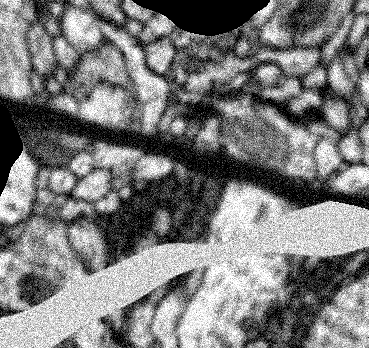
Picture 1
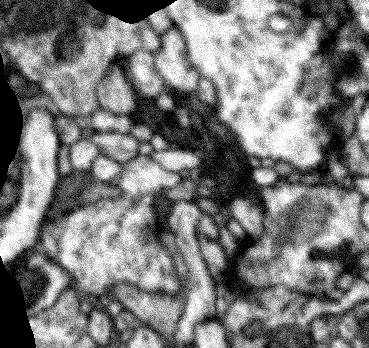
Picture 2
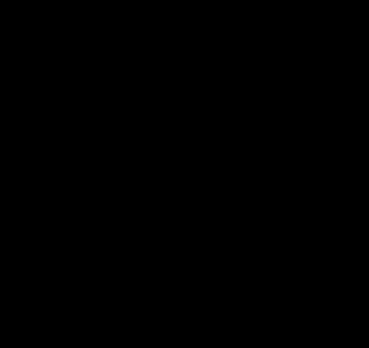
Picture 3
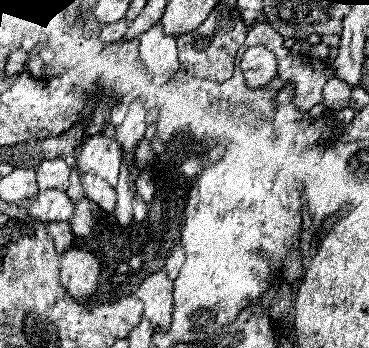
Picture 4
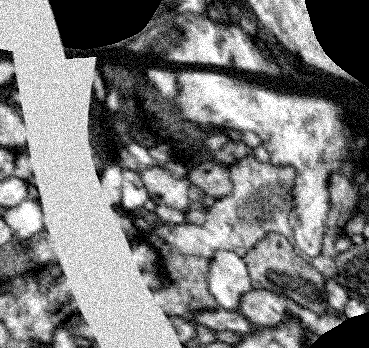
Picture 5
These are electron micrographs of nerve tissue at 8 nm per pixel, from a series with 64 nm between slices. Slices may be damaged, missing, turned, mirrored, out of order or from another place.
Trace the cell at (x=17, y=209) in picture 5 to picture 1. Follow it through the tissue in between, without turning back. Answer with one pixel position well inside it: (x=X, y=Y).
(x=80, y=163)

